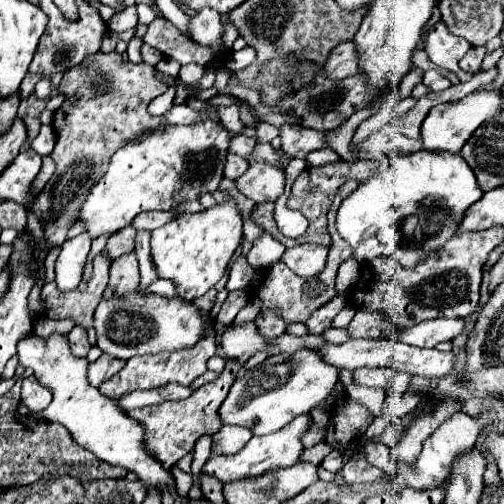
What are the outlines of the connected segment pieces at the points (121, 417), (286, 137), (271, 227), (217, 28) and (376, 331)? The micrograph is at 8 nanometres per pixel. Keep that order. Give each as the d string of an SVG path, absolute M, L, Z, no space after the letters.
M31 332L19 340L17 356L19 356L19 364L23 364L25 368L31 368L37 382L53 392L53 402L45 408L45 412L41 412L45 420L63 424L71 432L73 440L77 440L77 444L91 450L99 460L113 466L127 468L129 472L137 474L147 488L161 486L163 490L165 484L169 484L171 480L169 472L163 470L163 466L159 466L159 462L141 446L143 426L133 422L117 406L115 400L109 400L97 388L89 386L87 360L71 354L67 336L55 332L49 338L41 338L35 332Z
M281 124L279 136L283 142L283 152L291 158L303 158L313 152L323 148L325 142L325 132L319 130L309 130L299 124Z
M265 202L265 204L259 204L251 216L253 222L257 222L259 226L263 226L275 240L279 240L283 246L293 246L293 240L291 238L285 238L279 228L273 224L273 202Z
M203 8L189 20L189 34L195 42L203 46L221 46L223 24L219 20L219 12L213 8Z
M357 310L353 320L347 326L347 332L351 338L379 338L385 330L387 320L381 318L381 314L373 314L367 310Z

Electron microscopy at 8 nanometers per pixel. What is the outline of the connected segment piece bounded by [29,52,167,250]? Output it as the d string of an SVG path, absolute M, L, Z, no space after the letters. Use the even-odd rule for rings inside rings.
M97 52L95 56L87 58L77 70L67 70L57 84L57 90L65 98L65 102L53 114L53 130L57 134L57 142L51 158L55 162L55 174L29 208L41 222L47 250L57 248L65 242L65 234L73 226L73 214L77 214L81 202L85 202L85 194L89 194L89 190L93 188L93 182L97 182L97 178L105 174L109 158L133 138L145 132L153 132L153 128L157 130L161 126L167 126L165 118L157 118L147 112L149 102L165 92L165 82L155 76L153 66L145 62L133 64L129 60L123 60L117 52ZM97 72L107 74L113 82L107 96L95 96L87 82Z

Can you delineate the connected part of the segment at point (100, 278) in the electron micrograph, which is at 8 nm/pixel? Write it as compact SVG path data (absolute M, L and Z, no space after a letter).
M105 254L95 256L93 276L87 282L87 288L83 292L69 290L61 294L55 282L45 284L41 290L41 298L47 304L45 316L53 320L71 318L83 328L93 328L93 312L101 300L103 290L107 288L109 266L111 260Z

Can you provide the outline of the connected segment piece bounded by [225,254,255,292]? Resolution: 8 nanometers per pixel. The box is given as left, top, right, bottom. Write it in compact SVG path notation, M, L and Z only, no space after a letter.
M241 254L241 256L233 262L233 266L231 266L231 270L229 270L229 280L227 280L227 286L225 286L225 288L227 288L229 292L231 292L231 290L237 290L237 288L245 288L245 286L251 282L253 274L255 274L255 268L249 266L247 258Z

